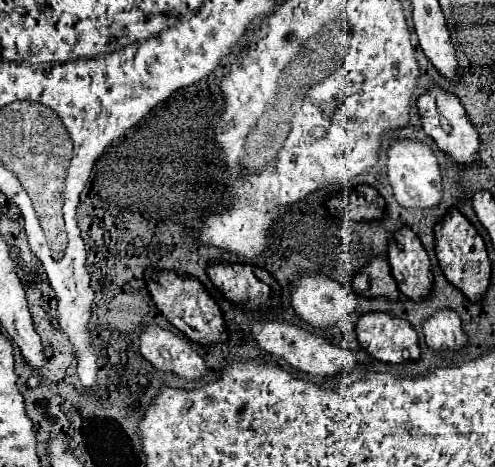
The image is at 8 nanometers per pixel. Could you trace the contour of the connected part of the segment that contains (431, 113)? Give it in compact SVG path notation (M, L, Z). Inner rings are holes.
M430 85L418 99L416 99L416 107L418 107L418 115L422 119L424 131L438 143L438 147L442 151L446 151L450 155L450 159L454 163L458 163L460 167L476 161L476 153L478 153L478 133L474 131L474 127L470 125L466 111L460 103L460 99L438 87L438 85Z

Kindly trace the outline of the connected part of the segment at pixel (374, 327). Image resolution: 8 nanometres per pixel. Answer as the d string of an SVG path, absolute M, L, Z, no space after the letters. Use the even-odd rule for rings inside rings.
M386 311L362 313L356 323L360 345L380 361L402 363L404 359L418 359L418 335L412 325Z

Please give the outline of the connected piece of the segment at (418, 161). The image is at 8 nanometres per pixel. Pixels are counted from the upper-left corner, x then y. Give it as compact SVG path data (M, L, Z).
M392 139L388 147L388 181L400 205L414 209L434 207L442 197L442 177L434 151L418 139Z

